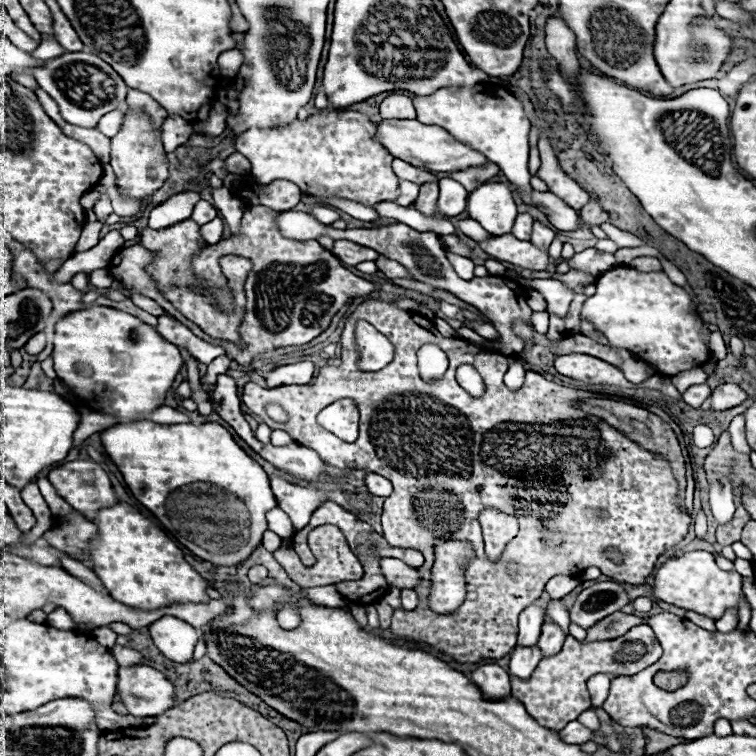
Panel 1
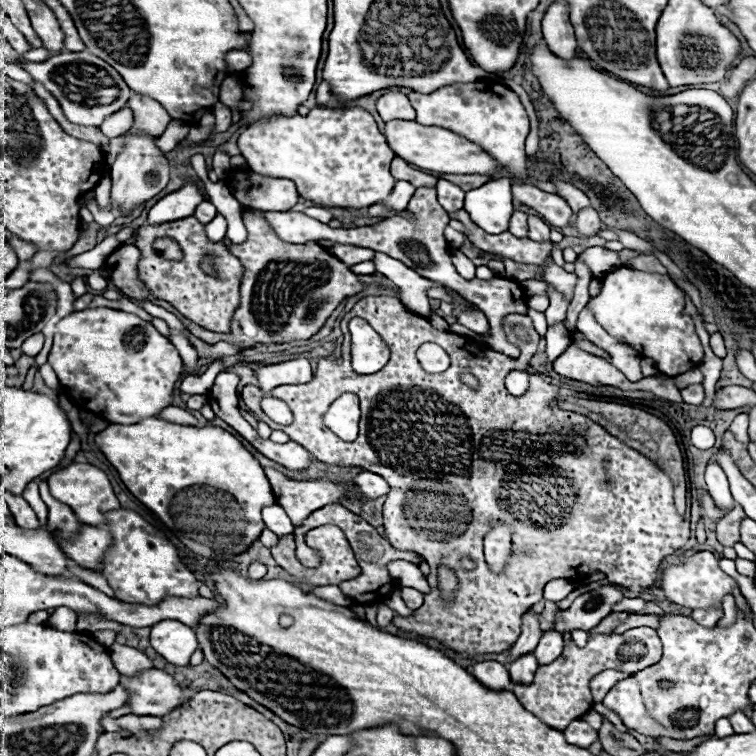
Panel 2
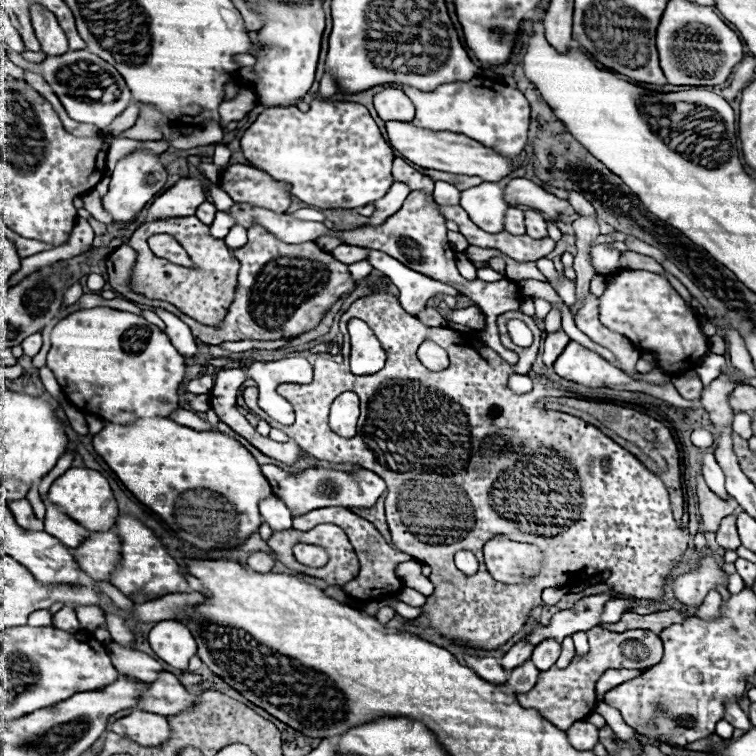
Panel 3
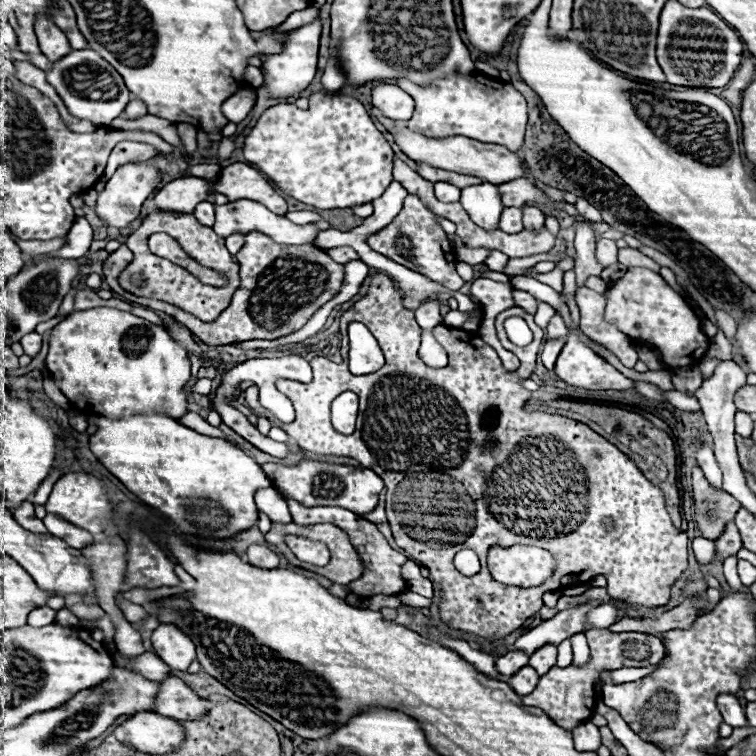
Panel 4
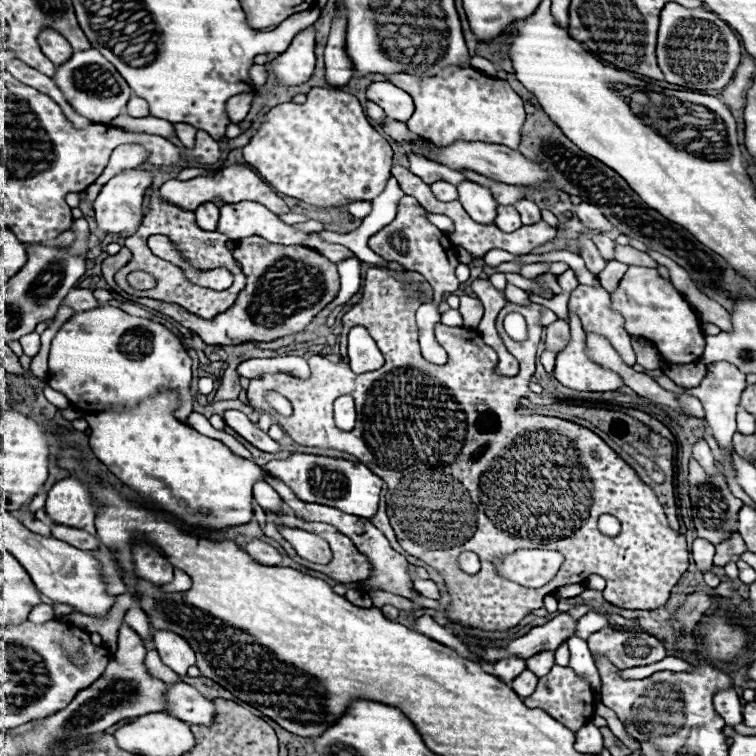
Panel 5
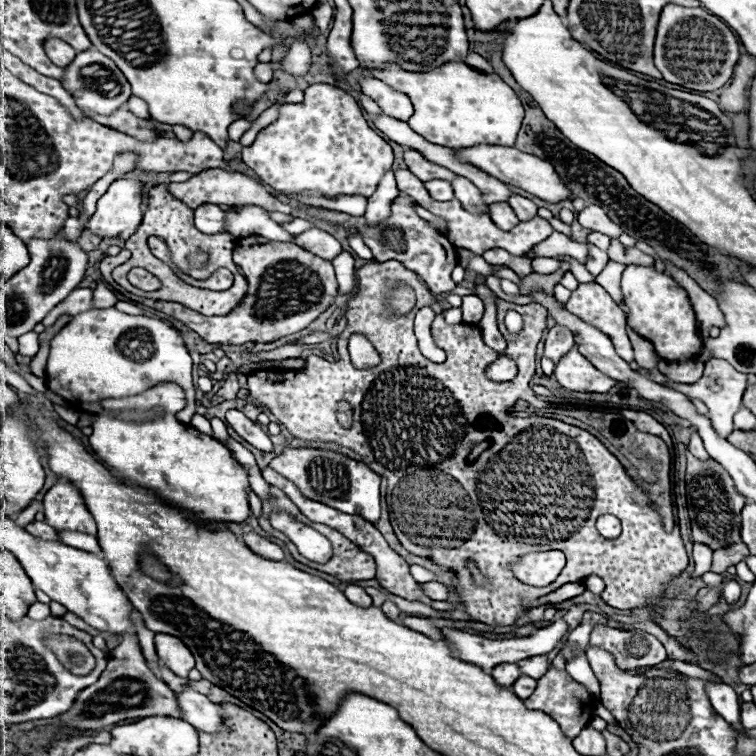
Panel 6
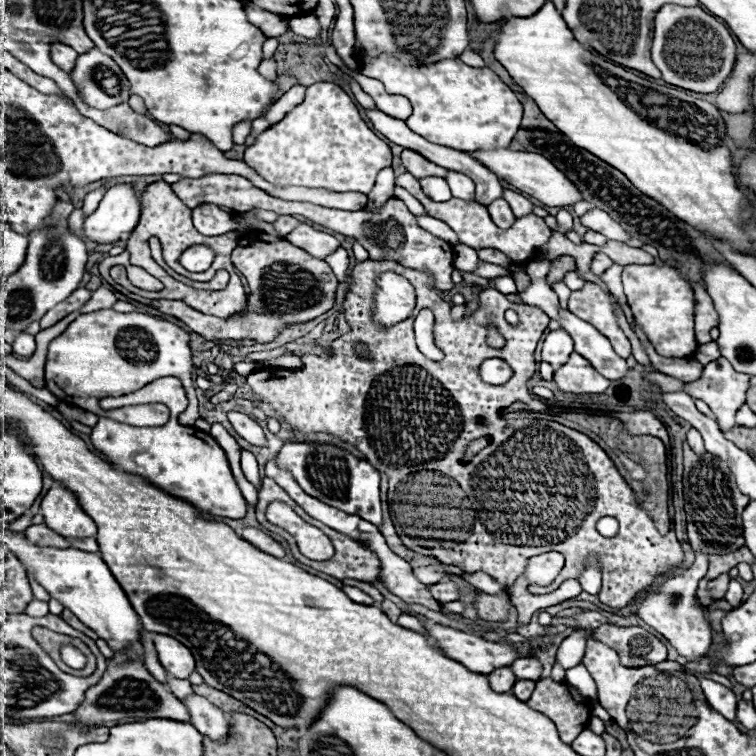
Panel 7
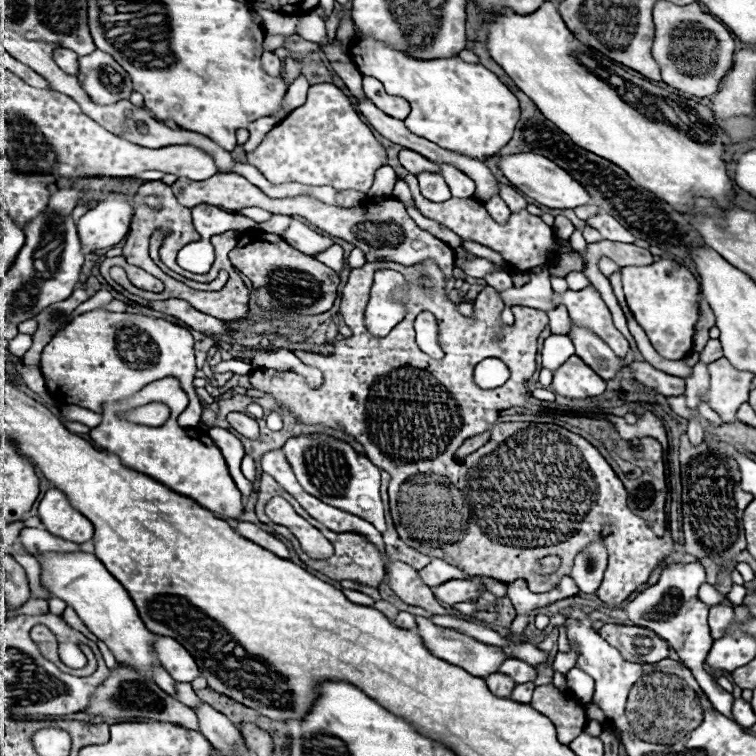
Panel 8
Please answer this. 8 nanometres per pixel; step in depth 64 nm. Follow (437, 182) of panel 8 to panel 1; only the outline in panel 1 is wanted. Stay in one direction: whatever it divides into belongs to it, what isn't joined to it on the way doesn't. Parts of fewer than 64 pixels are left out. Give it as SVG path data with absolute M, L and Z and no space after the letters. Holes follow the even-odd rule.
M442 178L438 182L439 197L436 202L438 212L442 212L444 216L458 216L464 206L466 206L466 196L468 192L464 190L464 186L452 178Z

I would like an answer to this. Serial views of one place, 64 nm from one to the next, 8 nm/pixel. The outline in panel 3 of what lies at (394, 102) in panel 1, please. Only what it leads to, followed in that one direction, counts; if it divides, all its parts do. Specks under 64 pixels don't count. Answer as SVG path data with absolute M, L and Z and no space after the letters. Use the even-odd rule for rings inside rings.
M386 88L374 96L374 108L382 120L410 122L414 118L414 106L408 96L398 88Z

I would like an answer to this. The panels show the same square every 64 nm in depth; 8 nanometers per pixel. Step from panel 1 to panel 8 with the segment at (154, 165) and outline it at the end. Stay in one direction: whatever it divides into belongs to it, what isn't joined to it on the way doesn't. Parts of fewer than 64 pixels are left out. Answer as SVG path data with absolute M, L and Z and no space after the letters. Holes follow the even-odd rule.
M110 192L96 208L88 210L78 222L84 252L112 248L128 236L134 202L124 192Z

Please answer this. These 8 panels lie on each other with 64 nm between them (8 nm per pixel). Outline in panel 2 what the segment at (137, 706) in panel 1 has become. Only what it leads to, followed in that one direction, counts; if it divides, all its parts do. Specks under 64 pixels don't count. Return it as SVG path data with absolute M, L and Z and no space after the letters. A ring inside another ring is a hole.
M150 668L138 676L120 676L128 690L128 706L136 716L164 716L182 704L182 692L172 676Z

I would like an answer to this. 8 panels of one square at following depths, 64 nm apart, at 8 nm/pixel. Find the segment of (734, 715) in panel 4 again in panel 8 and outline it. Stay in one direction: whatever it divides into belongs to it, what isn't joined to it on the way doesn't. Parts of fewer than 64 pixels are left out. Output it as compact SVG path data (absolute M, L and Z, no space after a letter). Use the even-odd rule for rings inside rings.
M696 560L692 564L680 564L680 562L672 562L668 566L664 566L660 580L656 586L646 588L644 592L640 592L632 602L626 604L626 614L628 618L636 624L636 626L644 626L654 630L660 638L664 638L680 656L680 660L692 670L694 678L698 680L700 688L704 690L704 694L708 696L708 700L712 702L712 706L732 718L732 702L734 696L730 692L726 692L716 680L714 676L706 674L702 670L702 664L710 652L710 646L714 642L714 638L710 636L710 628L708 628L708 606L702 604L698 600L698 588L700 584L706 580L706 572L704 566ZM672 572L674 572L674 580L676 584L672 584Z

